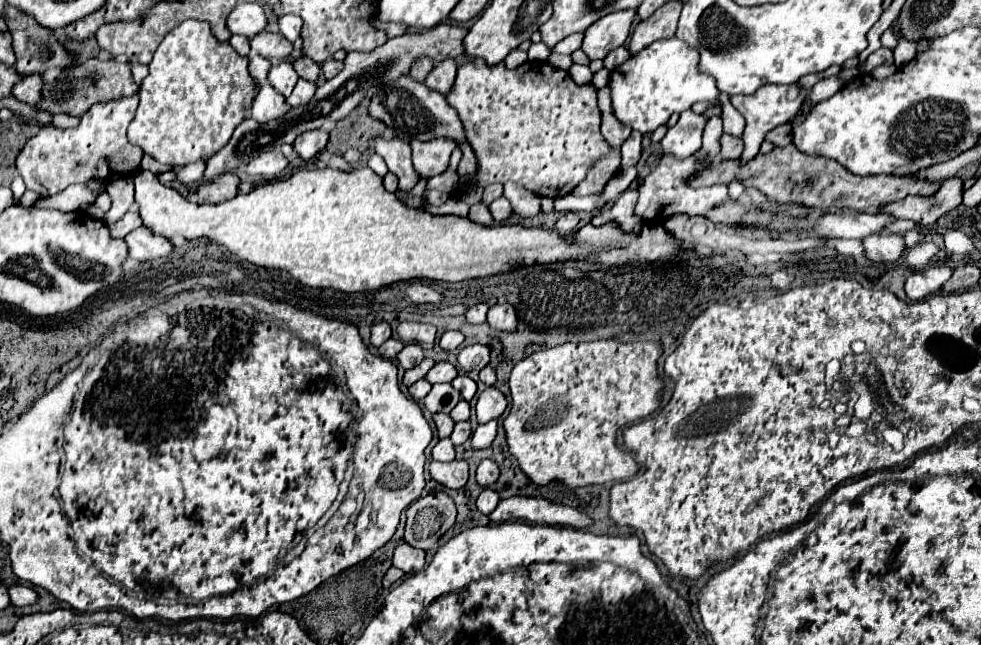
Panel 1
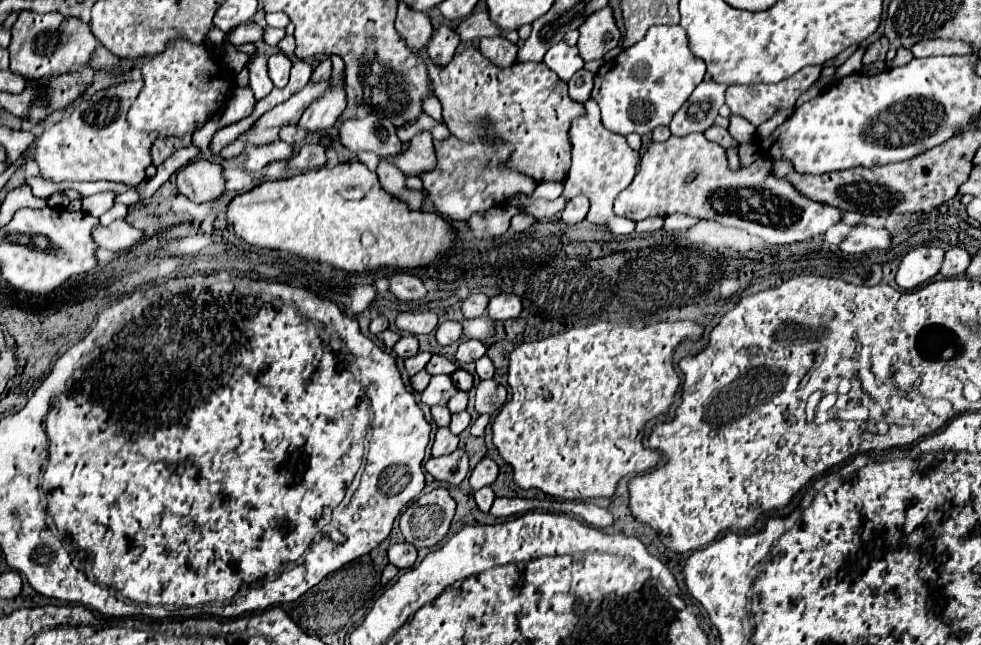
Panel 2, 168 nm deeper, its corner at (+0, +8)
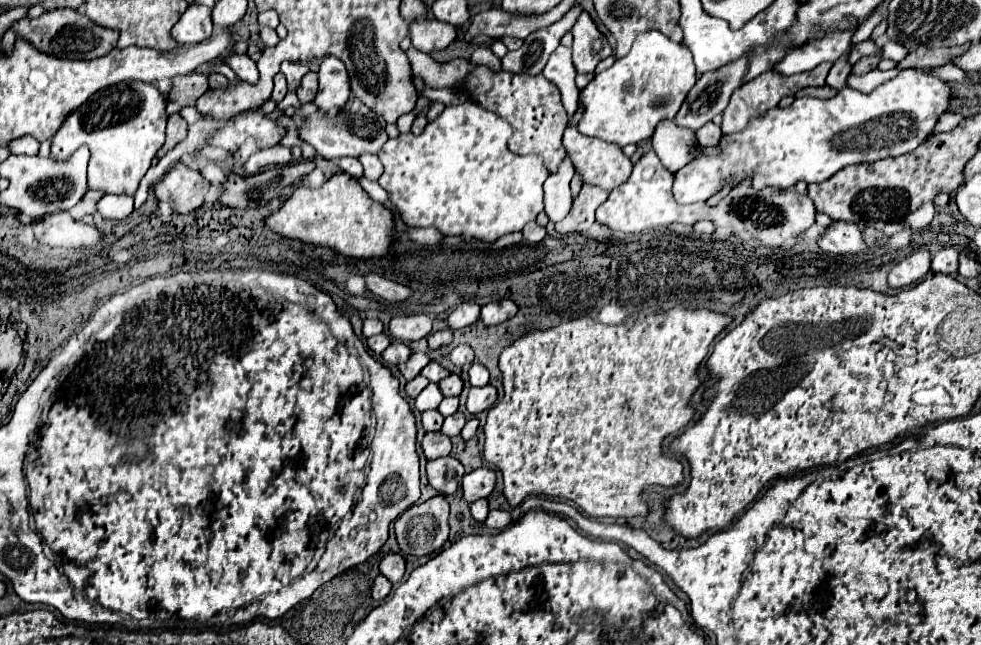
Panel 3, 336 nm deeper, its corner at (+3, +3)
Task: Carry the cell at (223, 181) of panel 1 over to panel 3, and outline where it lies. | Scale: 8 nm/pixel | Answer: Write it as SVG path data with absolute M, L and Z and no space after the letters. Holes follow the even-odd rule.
M176 163L152 191L158 201L168 201L176 213L192 213L204 203L208 187L210 183L200 171L190 171L186 165Z

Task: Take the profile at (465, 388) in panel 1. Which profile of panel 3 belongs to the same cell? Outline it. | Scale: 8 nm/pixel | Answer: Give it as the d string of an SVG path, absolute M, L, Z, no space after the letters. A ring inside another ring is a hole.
M450 375L450 377L442 379L442 381L438 383L438 387L440 387L440 391L442 391L444 397L460 395L460 391L462 391L462 379L460 379L458 375Z

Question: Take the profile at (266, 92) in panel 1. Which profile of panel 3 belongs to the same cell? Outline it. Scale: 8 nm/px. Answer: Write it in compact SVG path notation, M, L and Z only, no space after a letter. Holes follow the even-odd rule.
M230 53L230 55L224 55L224 61L226 61L226 65L232 67L232 71L234 71L242 81L248 81L248 83L256 83L256 81L258 81L256 63L254 63L248 55Z

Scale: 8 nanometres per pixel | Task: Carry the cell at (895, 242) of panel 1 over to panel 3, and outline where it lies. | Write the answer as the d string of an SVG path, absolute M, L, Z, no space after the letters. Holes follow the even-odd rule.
M832 223L818 239L818 245L822 251L834 255L858 253L864 249L862 231L854 223Z

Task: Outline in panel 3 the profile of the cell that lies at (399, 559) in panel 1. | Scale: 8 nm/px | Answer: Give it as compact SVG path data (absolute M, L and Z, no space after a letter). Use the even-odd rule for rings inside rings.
M390 553L380 561L380 573L390 581L398 583L404 577L404 557L398 553Z

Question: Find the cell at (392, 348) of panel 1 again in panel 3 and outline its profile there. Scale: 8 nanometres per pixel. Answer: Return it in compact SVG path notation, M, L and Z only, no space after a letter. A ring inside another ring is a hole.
M384 333L374 335L374 337L368 339L368 347L370 347L374 353L378 353L378 355L380 355L388 345L390 345L390 339L388 339L388 335L384 335Z

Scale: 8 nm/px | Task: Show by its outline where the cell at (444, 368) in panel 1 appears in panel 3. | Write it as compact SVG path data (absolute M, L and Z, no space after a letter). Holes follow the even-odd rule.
M430 361L430 363L422 369L422 375L424 375L430 383L438 383L438 381L442 381L444 377L448 377L450 371L444 369L442 365L438 365L436 361Z

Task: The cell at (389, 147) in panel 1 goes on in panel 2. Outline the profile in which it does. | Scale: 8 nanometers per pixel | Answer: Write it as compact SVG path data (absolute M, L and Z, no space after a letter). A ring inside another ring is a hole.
M369 114L365 118L347 120L341 124L341 142L353 150L363 152L371 150L379 156L389 156L401 152L403 142L397 138L397 128L377 114Z

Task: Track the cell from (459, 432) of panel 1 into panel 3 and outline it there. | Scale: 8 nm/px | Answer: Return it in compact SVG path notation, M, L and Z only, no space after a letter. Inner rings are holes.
M456 411L454 415L450 415L450 417L446 417L446 419L444 419L444 425L442 425L442 433L444 433L444 435L448 435L448 437L460 435L460 431L462 431L464 423L466 423L464 415L462 415L460 411Z

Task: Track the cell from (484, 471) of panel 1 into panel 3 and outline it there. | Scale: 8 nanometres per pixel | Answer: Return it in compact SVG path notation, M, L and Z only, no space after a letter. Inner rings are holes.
M480 467L468 475L464 475L462 479L462 493L464 493L464 499L468 503L474 503L482 497L488 497L494 489L494 481L496 481L496 475L492 469L488 467Z

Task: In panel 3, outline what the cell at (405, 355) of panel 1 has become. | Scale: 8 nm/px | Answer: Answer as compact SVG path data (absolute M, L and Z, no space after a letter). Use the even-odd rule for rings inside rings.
M392 341L392 343L386 347L386 351L382 353L382 359L384 359L386 363L398 365L398 363L408 361L410 353L412 353L412 351L410 351L410 347L408 347L406 343L402 343L402 341Z

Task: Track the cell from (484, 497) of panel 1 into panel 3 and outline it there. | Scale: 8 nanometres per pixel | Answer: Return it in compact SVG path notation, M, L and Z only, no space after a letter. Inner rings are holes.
M478 499L476 503L470 505L470 509L472 509L472 517L482 523L486 519L486 515L488 515L488 501L486 499Z

